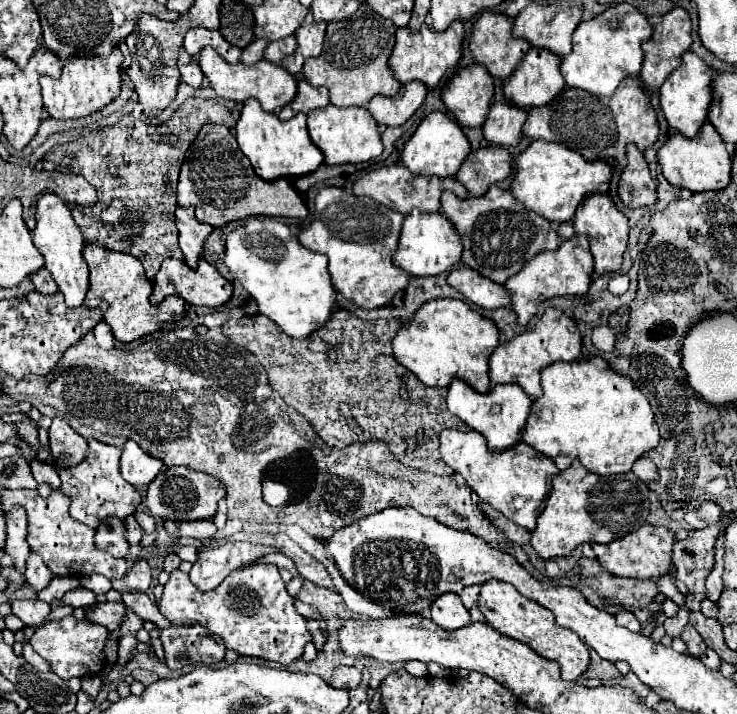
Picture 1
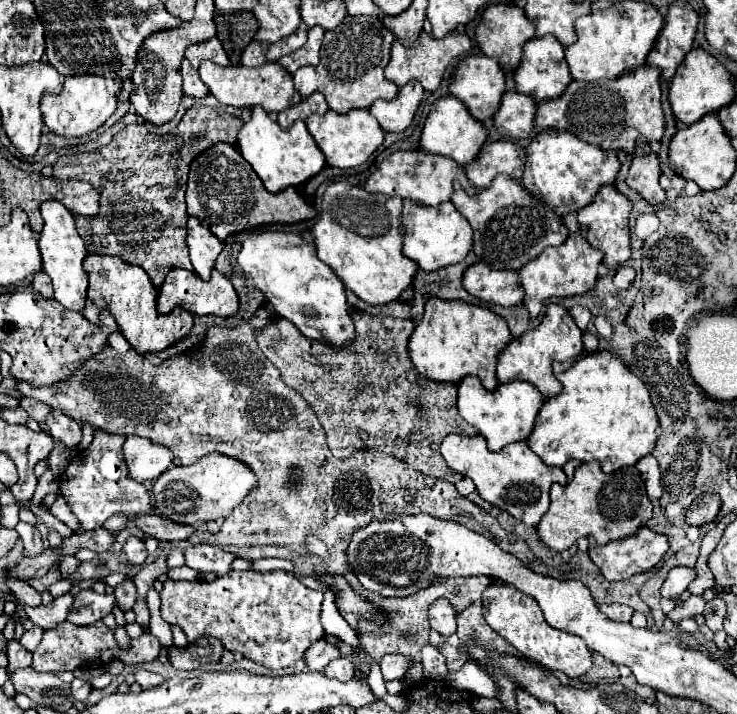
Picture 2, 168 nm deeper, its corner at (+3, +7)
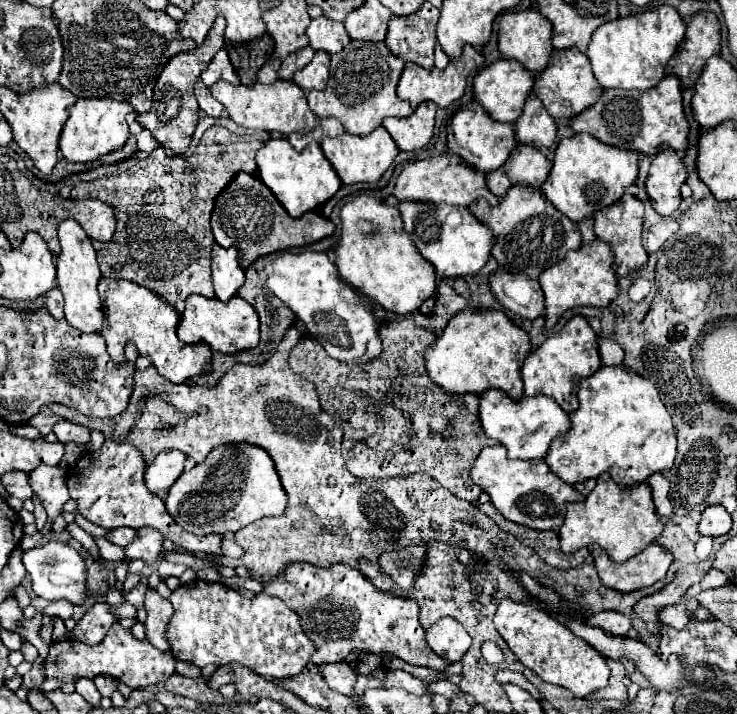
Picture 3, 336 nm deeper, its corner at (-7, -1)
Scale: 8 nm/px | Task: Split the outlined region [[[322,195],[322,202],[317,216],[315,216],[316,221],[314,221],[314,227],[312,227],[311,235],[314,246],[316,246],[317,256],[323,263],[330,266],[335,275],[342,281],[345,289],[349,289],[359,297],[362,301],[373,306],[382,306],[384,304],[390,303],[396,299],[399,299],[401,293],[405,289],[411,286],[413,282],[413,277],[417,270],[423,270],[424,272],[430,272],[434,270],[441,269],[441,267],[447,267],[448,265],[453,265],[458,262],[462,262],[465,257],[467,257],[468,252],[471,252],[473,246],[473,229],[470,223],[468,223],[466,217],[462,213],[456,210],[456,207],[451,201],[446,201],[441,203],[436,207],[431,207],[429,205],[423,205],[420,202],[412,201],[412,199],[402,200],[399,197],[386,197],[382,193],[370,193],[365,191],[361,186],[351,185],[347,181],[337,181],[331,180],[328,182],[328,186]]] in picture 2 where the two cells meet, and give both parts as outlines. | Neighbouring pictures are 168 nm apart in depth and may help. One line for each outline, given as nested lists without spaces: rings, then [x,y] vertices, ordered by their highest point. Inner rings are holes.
[[[331,180],[322,195],[322,202],[312,227],[311,235],[317,256],[330,266],[335,275],[362,301],[373,306],[382,306],[399,299],[401,293],[411,286],[417,263],[403,254],[404,232],[401,225],[403,200],[399,197],[386,197],[382,193],[370,193],[361,186],[351,185],[347,181]]]
[[[412,199],[403,200],[401,225],[404,232],[403,254],[417,263],[419,270],[430,272],[462,262],[473,246],[473,229],[451,201],[436,207]]]

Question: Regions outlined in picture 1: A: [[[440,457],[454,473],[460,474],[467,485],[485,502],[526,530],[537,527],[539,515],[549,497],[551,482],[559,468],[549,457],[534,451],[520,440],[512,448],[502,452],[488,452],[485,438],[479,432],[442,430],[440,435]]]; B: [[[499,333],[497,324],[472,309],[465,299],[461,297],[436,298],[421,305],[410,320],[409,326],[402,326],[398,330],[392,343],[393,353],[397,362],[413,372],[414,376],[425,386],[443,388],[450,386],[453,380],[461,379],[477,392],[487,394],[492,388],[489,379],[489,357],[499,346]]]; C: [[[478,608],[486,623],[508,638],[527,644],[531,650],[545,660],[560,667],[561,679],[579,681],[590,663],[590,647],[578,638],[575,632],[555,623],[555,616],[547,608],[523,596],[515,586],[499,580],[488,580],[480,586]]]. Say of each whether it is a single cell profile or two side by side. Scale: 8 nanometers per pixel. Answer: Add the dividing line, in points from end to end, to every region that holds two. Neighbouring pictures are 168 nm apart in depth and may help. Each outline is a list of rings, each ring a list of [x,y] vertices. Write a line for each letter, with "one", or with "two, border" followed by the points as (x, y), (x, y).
A: one
B: one
C: one

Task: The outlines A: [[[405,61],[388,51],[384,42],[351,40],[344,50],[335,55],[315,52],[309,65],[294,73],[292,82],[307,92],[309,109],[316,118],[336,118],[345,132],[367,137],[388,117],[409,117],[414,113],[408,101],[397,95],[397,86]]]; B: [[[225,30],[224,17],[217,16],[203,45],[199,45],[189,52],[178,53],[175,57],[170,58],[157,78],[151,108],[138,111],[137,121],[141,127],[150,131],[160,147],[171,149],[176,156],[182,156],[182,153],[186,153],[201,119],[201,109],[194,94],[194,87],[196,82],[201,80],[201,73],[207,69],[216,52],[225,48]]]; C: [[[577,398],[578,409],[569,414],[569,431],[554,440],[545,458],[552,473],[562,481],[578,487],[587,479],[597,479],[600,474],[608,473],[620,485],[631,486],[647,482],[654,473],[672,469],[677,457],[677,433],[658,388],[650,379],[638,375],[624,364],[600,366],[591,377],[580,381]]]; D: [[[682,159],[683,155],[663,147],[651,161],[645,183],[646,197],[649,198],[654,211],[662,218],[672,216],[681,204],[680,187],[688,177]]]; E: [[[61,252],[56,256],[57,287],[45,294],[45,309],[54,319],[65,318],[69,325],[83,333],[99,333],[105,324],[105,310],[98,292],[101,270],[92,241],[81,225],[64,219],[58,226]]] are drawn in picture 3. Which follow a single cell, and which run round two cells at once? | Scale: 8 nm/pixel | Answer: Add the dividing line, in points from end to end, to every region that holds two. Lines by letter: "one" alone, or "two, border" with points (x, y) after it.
A: two, border (331, 56), (328, 78), (324, 87), (307, 92)
B: one
C: one
D: one
E: two, border (58, 286), (64, 302), (63, 311), (65, 317)

